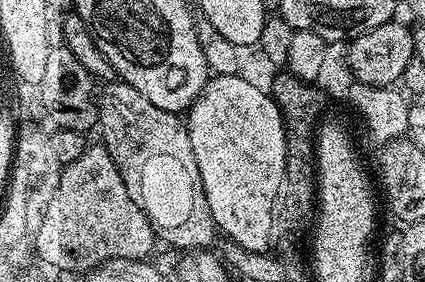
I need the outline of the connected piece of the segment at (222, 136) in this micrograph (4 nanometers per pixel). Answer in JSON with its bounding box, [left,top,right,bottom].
[185,73,287,254]

